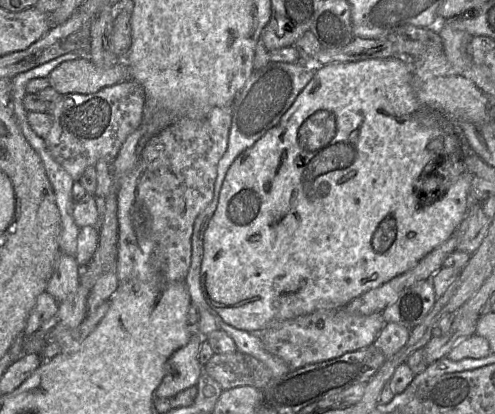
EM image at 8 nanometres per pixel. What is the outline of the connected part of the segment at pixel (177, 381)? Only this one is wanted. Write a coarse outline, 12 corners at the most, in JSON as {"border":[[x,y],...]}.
{"border":[[203,337],[189,342],[167,362],[156,398],[196,386],[204,366],[198,360]]}

